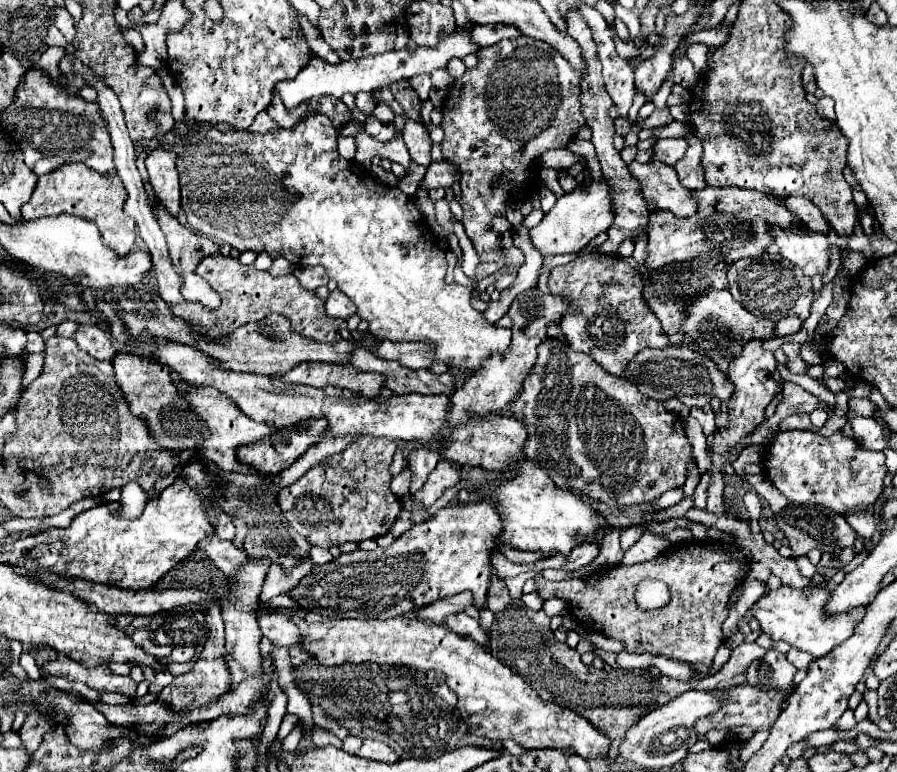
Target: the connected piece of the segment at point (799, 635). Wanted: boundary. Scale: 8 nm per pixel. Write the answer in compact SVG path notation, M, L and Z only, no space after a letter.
M780 586L778 590L770 590L768 594L764 594L754 606L752 606L752 614L754 618L758 618L762 632L770 634L772 640L784 640L790 646L810 652L814 658L822 658L826 656L834 646L838 646L840 642L844 642L846 638L852 636L856 624L864 618L866 606L858 606L852 608L848 612L830 616L824 606L830 598L830 592L824 588L790 588L790 586Z

